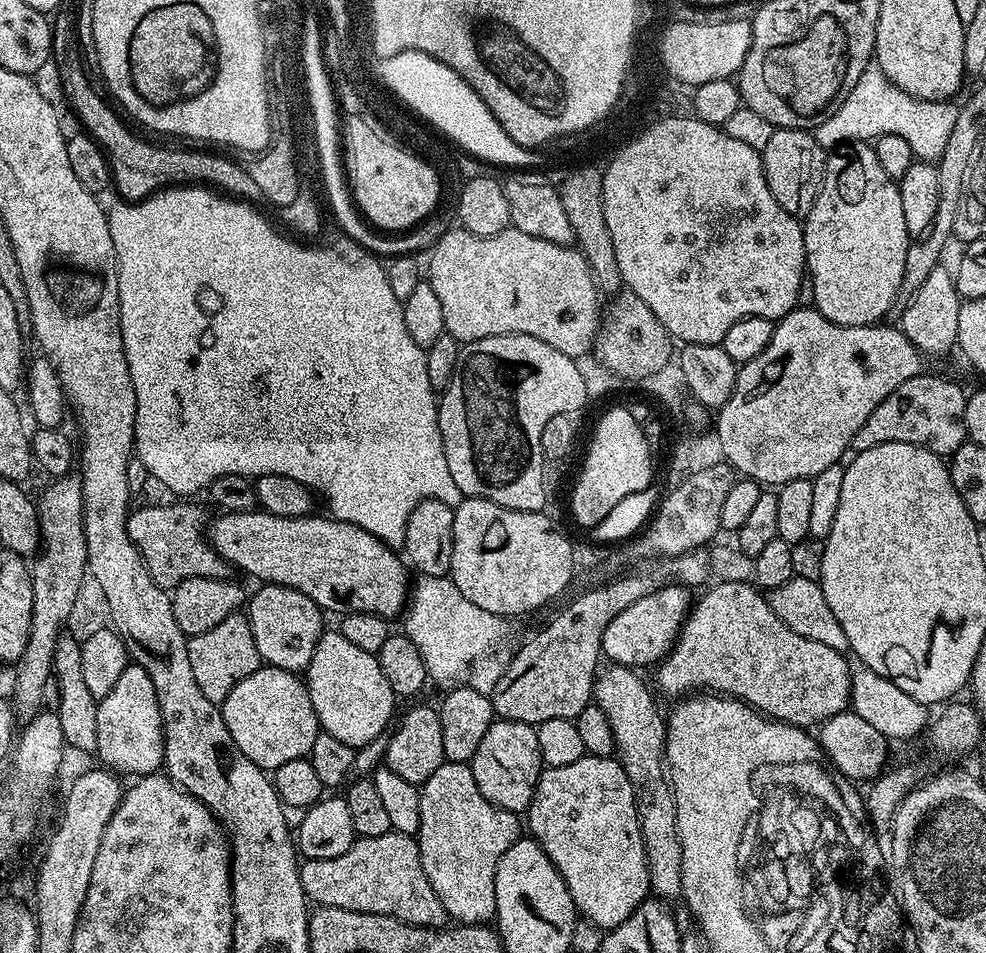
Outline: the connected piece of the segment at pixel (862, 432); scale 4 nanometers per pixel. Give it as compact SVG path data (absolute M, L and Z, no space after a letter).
M921 374L910 378L910 382L902 382L898 390L866 418L866 423L854 434L851 451L874 450L874 446L882 446L886 442L906 442L919 448L930 450L941 458L951 457L966 443L968 431L964 425L963 392L952 380L943 380L940 376Z

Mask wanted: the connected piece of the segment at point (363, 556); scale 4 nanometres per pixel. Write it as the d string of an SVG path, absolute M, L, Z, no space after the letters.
M263 510L226 512L217 515L218 518L213 524L211 521L206 535L211 548L233 569L241 568L246 575L253 576L256 582L281 584L290 590L298 590L306 594L306 598L313 600L325 613L365 612L385 618L396 615L399 617L405 611L410 595L409 569L405 561L374 534L353 524L333 520L324 514L316 515L282 518Z

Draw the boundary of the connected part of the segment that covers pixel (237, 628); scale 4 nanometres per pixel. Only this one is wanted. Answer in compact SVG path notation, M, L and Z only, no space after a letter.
M244 614L225 618L206 634L188 637L188 654L194 682L198 682L202 694L206 694L206 698L210 698L210 702L218 706L223 705L235 684L254 674L262 666L258 646L254 646L254 634L250 634L250 622Z

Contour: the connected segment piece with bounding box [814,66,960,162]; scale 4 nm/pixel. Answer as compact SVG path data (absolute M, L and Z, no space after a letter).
M869 66L862 74L862 78L858 78L854 90L850 90L850 94L846 94L846 102L842 102L842 106L838 106L838 110L834 110L815 128L814 135L824 149L831 150L838 144L847 144L853 140L867 141L869 137L898 134L902 138L906 138L906 142L910 142L910 150L916 160L936 162L946 150L946 142L950 142L950 133L954 130L954 122L958 122L959 113L959 103L952 100L919 100L914 98L910 94L898 90L898 86L894 86L894 82L890 82L886 78L886 74L882 74L880 67Z

